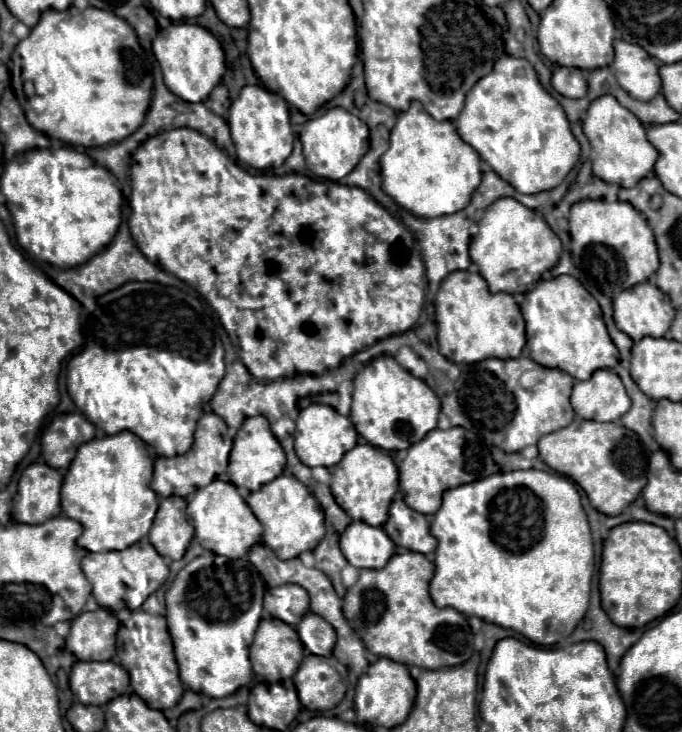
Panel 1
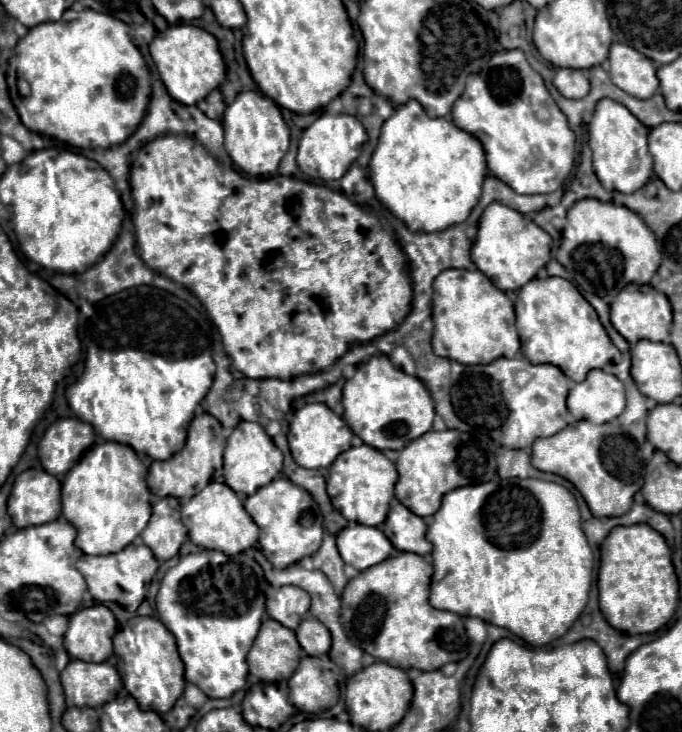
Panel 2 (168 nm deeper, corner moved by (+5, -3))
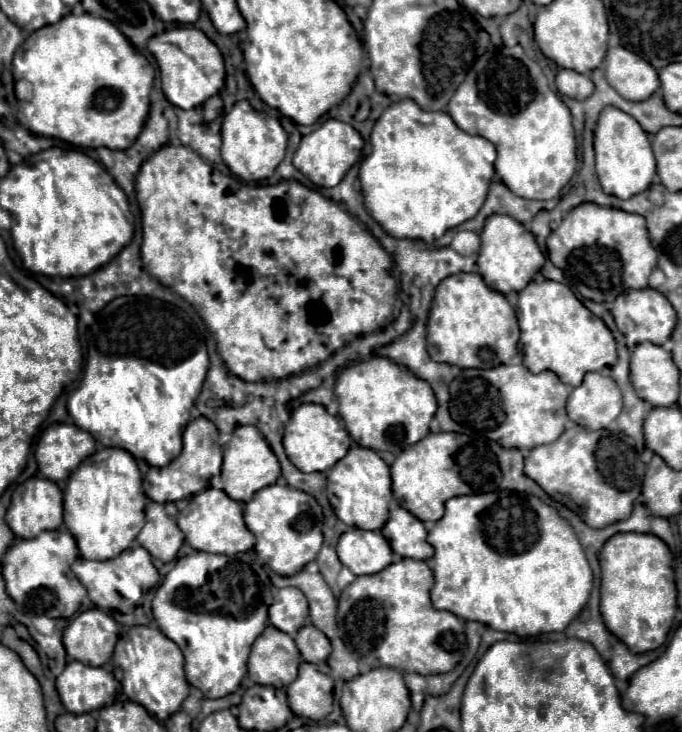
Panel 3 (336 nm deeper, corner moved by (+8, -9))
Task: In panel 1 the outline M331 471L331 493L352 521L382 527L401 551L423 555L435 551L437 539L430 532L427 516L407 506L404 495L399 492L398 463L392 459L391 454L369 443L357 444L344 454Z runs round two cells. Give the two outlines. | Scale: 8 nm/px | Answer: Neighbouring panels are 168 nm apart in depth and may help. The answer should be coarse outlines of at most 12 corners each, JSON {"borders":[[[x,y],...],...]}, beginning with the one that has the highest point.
{"borders":[[[357,444],[331,471],[352,521],[382,527],[399,492],[398,463]],[[398,492],[382,528],[399,550],[437,547],[427,516]]]}

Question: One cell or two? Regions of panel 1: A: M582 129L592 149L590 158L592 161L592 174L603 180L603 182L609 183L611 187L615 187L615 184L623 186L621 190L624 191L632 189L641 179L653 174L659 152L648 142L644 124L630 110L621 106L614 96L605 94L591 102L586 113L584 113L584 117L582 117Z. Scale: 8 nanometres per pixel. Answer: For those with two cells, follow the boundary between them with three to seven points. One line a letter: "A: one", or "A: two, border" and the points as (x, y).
A: one

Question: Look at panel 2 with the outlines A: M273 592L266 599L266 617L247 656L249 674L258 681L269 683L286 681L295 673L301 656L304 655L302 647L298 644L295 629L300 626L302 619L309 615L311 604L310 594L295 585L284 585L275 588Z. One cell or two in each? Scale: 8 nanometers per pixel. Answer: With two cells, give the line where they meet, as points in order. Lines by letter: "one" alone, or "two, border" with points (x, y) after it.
A: two, border (266, 617), (271, 617), (294, 630)

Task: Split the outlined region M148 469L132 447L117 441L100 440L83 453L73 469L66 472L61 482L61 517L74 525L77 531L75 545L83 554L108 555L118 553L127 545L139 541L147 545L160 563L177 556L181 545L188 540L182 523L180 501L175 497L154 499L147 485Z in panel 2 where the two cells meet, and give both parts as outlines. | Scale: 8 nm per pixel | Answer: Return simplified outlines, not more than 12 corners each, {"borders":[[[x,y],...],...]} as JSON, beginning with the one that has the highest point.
{"borders":[[[100,440],[61,482],[83,554],[118,553],[150,520],[148,469]],[[154,499],[138,538],[160,563],[188,540],[180,503]]]}

